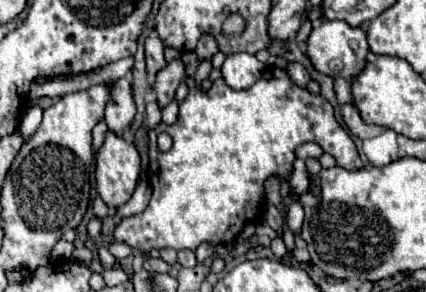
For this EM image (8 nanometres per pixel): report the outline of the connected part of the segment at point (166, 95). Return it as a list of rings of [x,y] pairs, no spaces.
[[[181,58],[171,60],[167,64],[167,68],[163,68],[163,72],[157,74],[153,88],[157,94],[159,108],[165,108],[167,104],[171,104],[175,100],[175,90],[183,80],[185,80],[185,64]]]

